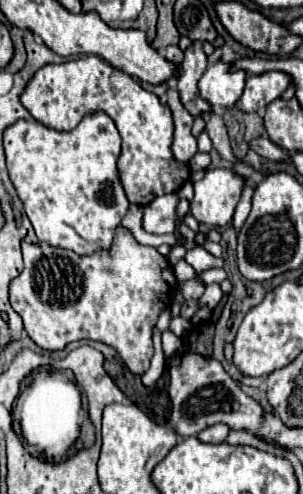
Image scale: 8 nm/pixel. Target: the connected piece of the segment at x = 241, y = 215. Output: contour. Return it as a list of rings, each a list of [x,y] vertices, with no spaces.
[[[246,187],[242,199],[240,199],[238,207],[236,207],[236,215],[234,215],[234,221],[232,221],[232,225],[234,225],[236,231],[242,227],[242,223],[246,221],[248,213],[250,213],[250,199],[252,199],[252,193],[254,193],[254,189],[252,189],[252,187]]]

